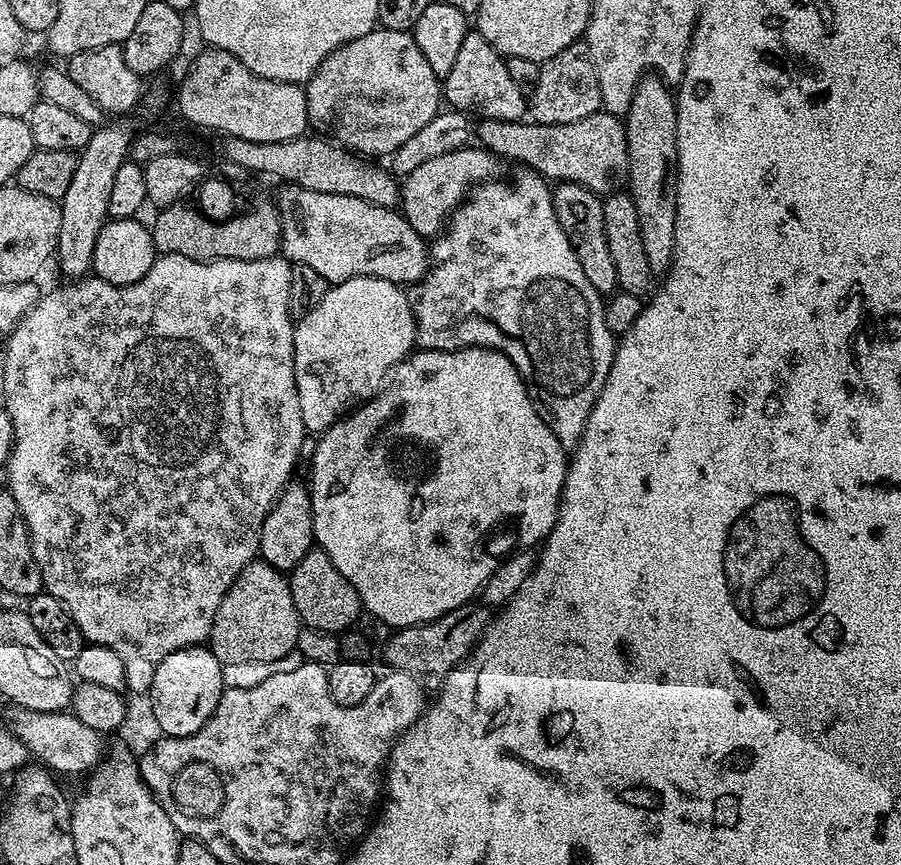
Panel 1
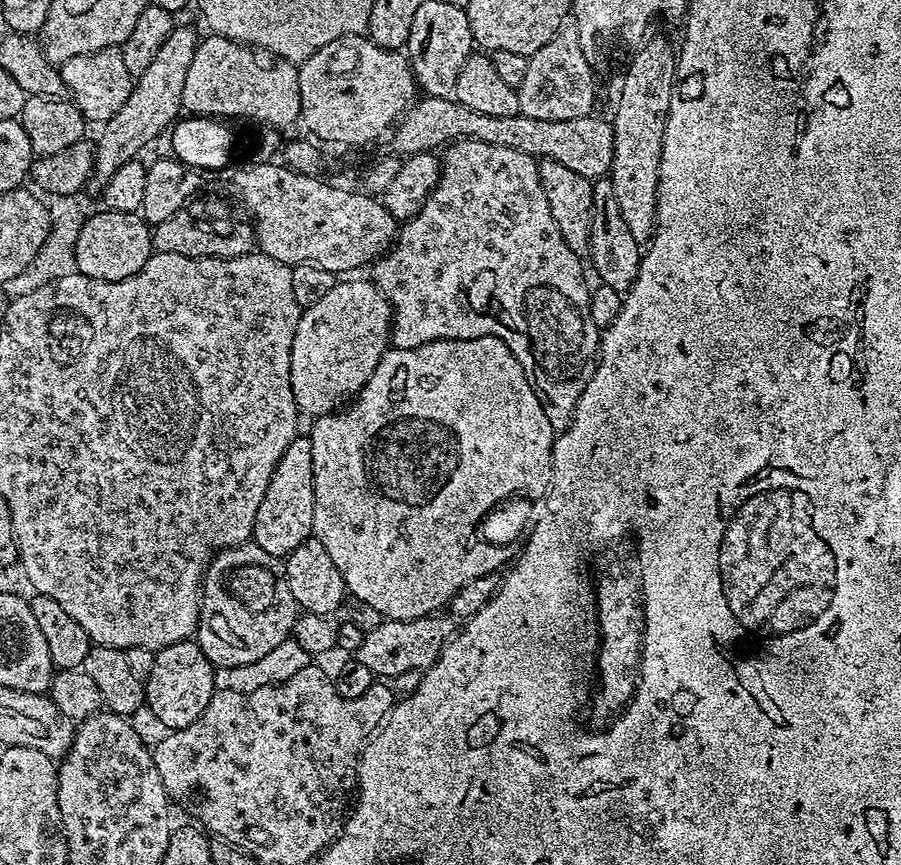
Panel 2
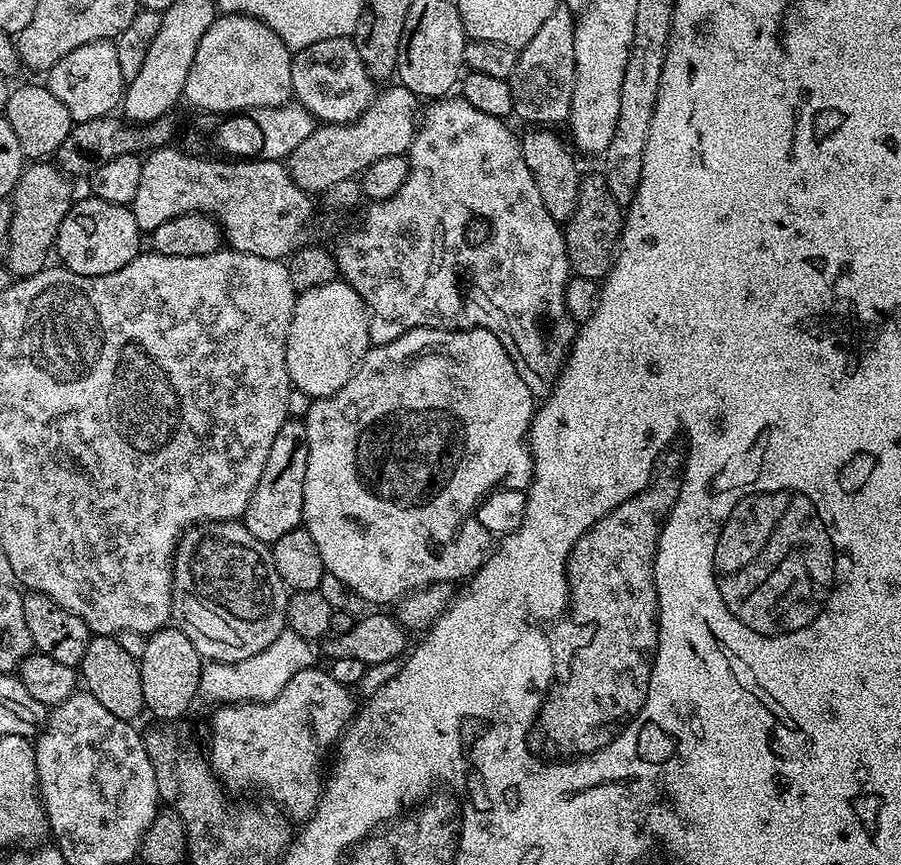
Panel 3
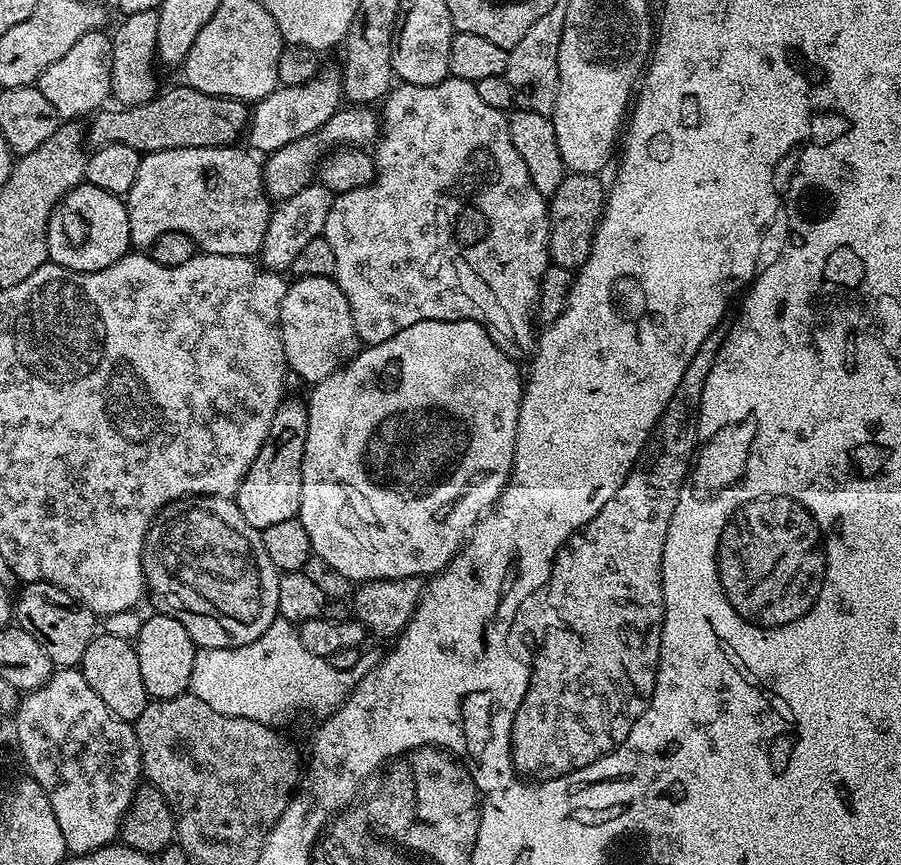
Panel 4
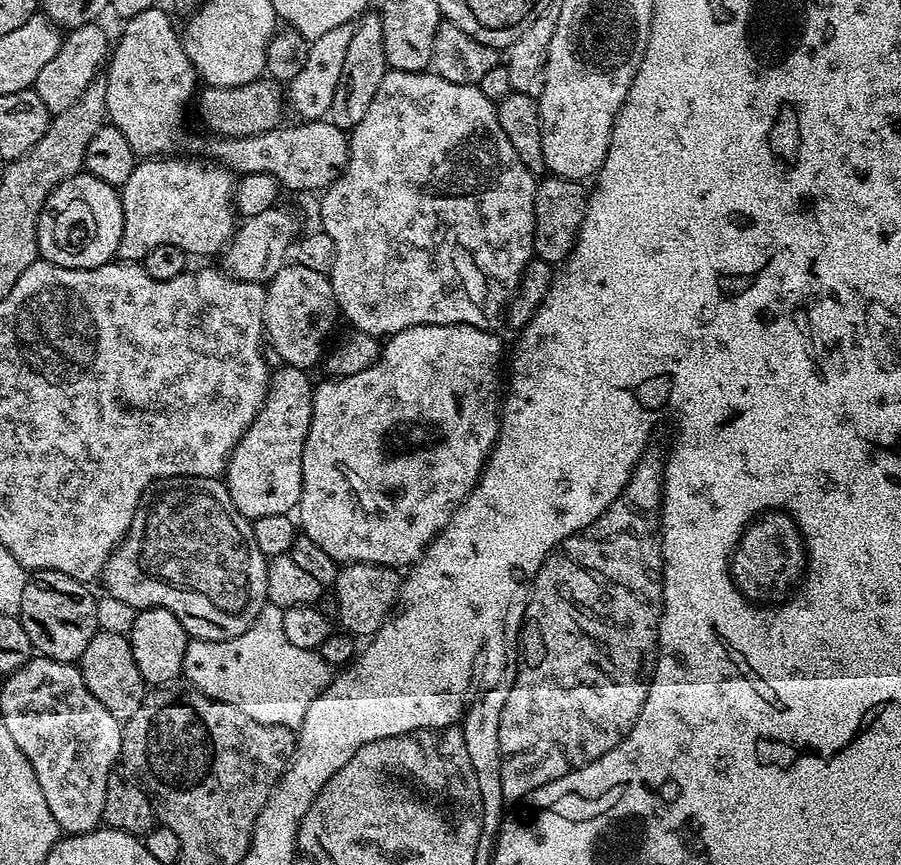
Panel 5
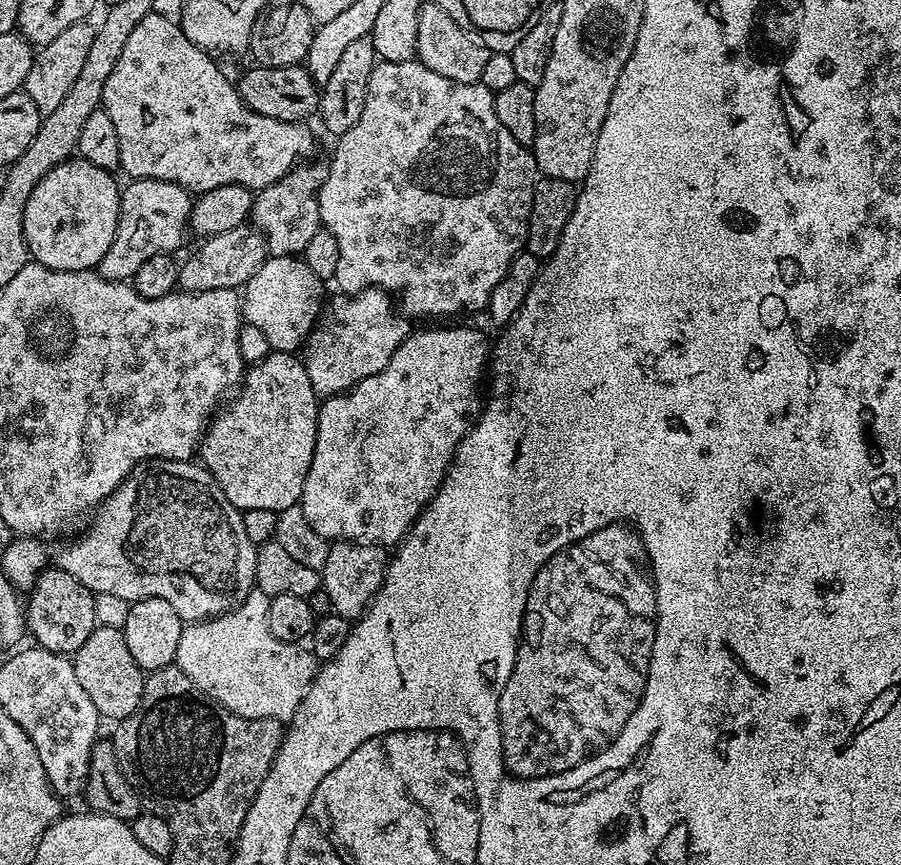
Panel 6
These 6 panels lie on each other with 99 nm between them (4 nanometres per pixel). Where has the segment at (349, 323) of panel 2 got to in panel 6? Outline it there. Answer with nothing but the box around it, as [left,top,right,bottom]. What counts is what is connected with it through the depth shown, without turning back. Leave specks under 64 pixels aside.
[240,255,326,353]

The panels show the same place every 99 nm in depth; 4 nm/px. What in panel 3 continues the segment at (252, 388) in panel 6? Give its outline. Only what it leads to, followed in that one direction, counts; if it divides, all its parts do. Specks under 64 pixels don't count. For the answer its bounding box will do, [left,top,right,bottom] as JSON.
[242,418,306,546]

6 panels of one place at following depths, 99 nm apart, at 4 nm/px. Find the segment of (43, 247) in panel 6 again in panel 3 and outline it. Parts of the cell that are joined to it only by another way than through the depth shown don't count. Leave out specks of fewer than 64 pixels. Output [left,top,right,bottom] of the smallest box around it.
[54,194,142,276]

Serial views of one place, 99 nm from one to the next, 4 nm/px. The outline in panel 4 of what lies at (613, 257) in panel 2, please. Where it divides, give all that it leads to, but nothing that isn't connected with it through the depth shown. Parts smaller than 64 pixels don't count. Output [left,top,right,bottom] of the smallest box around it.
[548,172,606,270]

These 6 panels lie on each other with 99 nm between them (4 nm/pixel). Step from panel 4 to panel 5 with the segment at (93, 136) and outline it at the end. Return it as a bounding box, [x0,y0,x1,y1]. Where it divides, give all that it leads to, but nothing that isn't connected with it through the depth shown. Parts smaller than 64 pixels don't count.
[198,78,286,138]

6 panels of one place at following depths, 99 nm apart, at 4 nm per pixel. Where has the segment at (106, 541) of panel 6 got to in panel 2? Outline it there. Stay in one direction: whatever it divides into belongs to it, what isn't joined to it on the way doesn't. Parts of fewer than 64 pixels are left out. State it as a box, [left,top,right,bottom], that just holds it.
[194,544,297,668]

